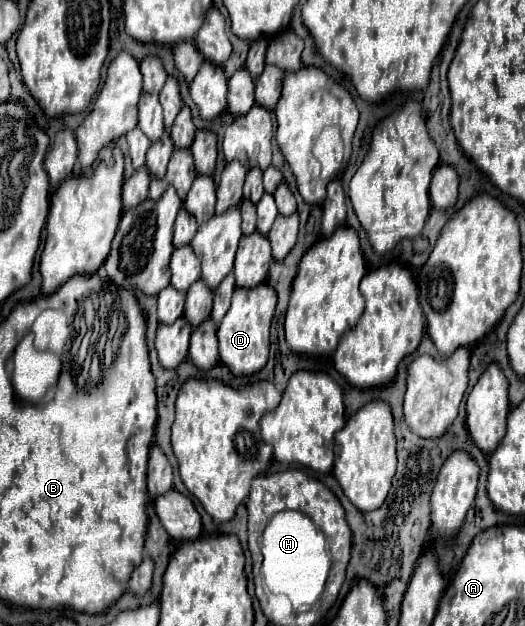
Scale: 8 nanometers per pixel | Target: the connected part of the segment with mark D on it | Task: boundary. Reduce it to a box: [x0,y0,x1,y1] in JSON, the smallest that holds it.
[218,284,276,376]

